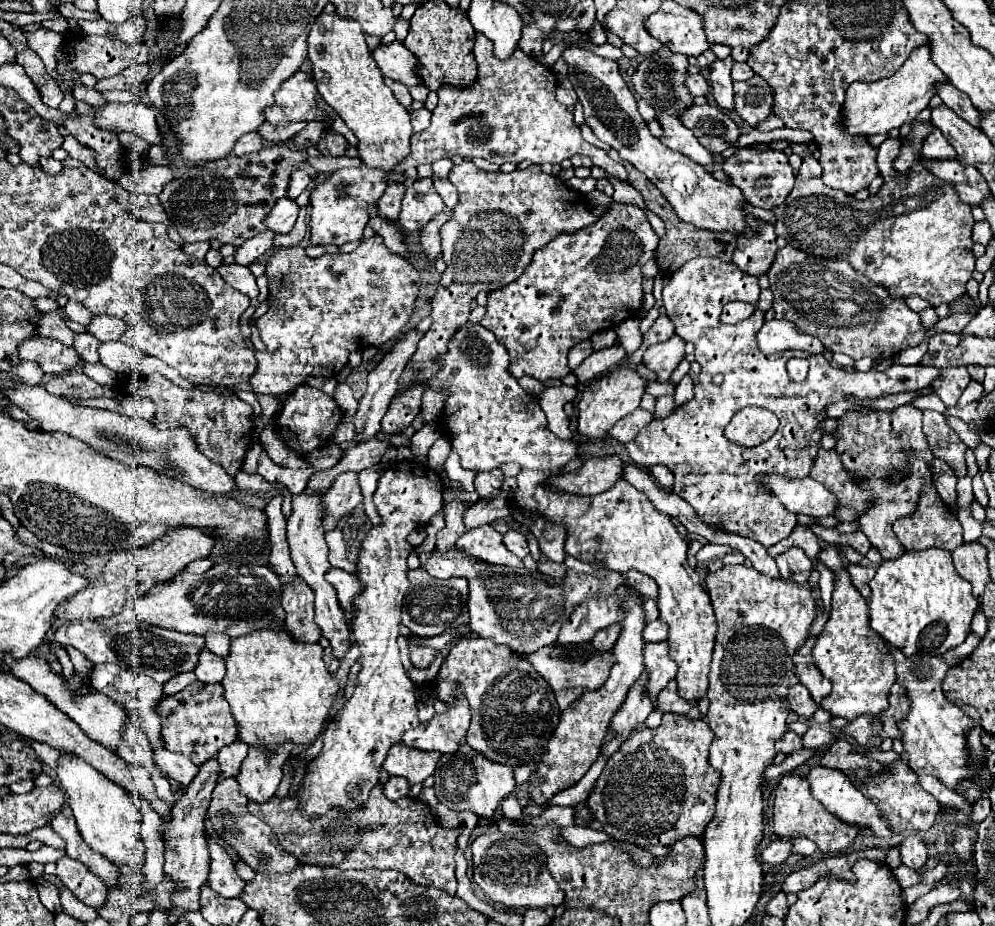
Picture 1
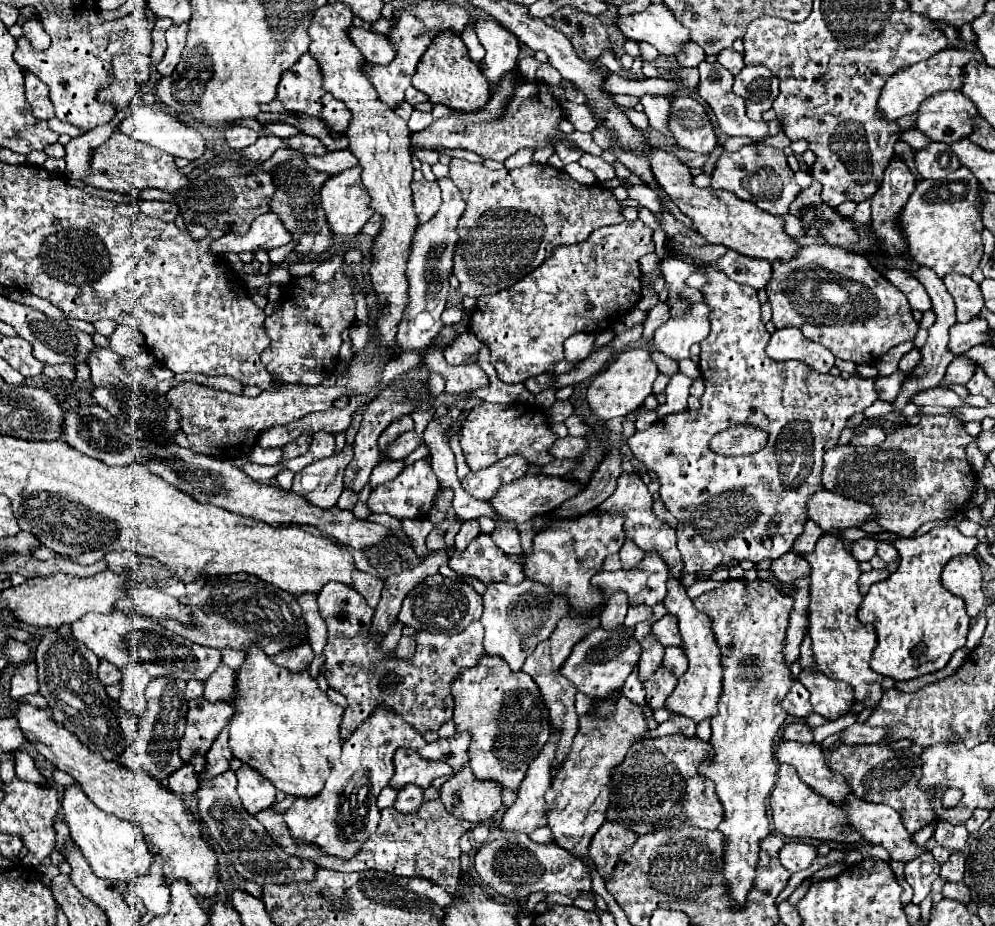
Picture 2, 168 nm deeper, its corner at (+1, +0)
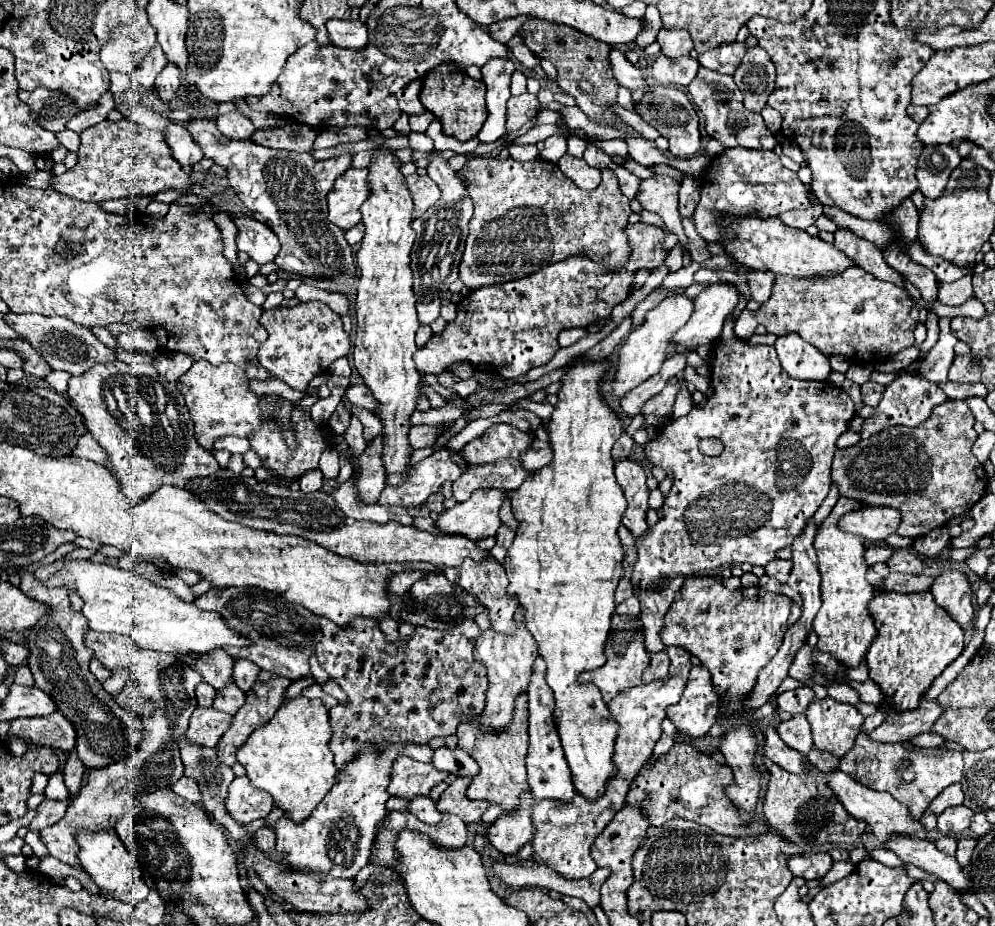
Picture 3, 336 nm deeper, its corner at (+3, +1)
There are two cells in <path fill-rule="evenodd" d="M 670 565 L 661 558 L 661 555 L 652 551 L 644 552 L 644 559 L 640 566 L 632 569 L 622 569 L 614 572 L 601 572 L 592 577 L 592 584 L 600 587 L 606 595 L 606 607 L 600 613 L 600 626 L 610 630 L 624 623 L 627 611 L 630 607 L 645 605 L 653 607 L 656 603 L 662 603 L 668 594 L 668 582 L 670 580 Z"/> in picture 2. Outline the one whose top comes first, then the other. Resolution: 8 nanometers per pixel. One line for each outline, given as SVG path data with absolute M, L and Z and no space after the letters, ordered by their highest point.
M652 551L644 552L644 559L640 566L632 569L622 569L614 572L601 572L592 577L592 584L600 587L606 595L606 600L610 599L617 591L623 591L629 598L629 606L645 605L653 607L656 603L662 603L668 594L668 582L670 580L670 565L661 558L661 555Z
M617 591L610 599L606 600L604 612L601 612L599 616L600 626L604 626L608 630L621 626L629 609L628 601L628 595L623 591Z

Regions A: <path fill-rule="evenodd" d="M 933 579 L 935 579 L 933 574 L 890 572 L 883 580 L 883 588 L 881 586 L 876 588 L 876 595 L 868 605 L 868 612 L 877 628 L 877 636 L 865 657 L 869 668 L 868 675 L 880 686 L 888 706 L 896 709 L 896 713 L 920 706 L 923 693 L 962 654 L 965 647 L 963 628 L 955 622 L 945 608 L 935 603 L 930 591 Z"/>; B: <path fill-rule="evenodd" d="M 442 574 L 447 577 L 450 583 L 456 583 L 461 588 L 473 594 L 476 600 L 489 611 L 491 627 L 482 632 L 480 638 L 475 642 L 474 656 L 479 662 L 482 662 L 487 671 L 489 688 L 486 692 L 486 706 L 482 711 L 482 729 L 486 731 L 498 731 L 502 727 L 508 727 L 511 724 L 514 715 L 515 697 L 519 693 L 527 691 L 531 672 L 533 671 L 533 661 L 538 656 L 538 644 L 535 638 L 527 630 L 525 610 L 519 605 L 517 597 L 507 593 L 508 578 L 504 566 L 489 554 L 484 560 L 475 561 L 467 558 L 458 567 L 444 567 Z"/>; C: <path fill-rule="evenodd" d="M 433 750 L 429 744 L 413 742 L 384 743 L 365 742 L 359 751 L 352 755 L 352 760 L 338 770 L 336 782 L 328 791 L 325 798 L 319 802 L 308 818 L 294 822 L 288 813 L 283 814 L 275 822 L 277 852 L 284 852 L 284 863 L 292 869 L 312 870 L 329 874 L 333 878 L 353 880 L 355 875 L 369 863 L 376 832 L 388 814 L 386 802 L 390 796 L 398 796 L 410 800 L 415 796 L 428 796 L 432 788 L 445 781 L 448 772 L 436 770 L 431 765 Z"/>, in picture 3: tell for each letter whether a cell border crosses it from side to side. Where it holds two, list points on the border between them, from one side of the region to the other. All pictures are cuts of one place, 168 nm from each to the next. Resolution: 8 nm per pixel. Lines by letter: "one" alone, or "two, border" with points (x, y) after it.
A: two, border (929, 591), (926, 589), (910, 592), (891, 590), (876, 593)
B: two, border (520, 605), (513, 612), (512, 632), (505, 633), (491, 627)
C: two, border (430, 763), (418, 761), (413, 756), (399, 755), (393, 762), (386, 786), (390, 795)

